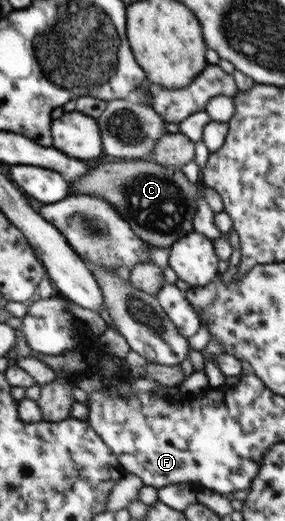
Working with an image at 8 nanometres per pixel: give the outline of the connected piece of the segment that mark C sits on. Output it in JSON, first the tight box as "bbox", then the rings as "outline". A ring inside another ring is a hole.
{"bbox":[73,159,203,248],"outline":[[[145,159],[99,163],[95,165],[95,170],[77,182],[73,194],[77,192],[107,196],[107,204],[111,204],[129,222],[141,240],[160,248],[169,248],[181,237],[194,232],[193,217],[197,214],[197,199],[200,193],[203,195],[202,185],[191,183],[181,169]]]}

